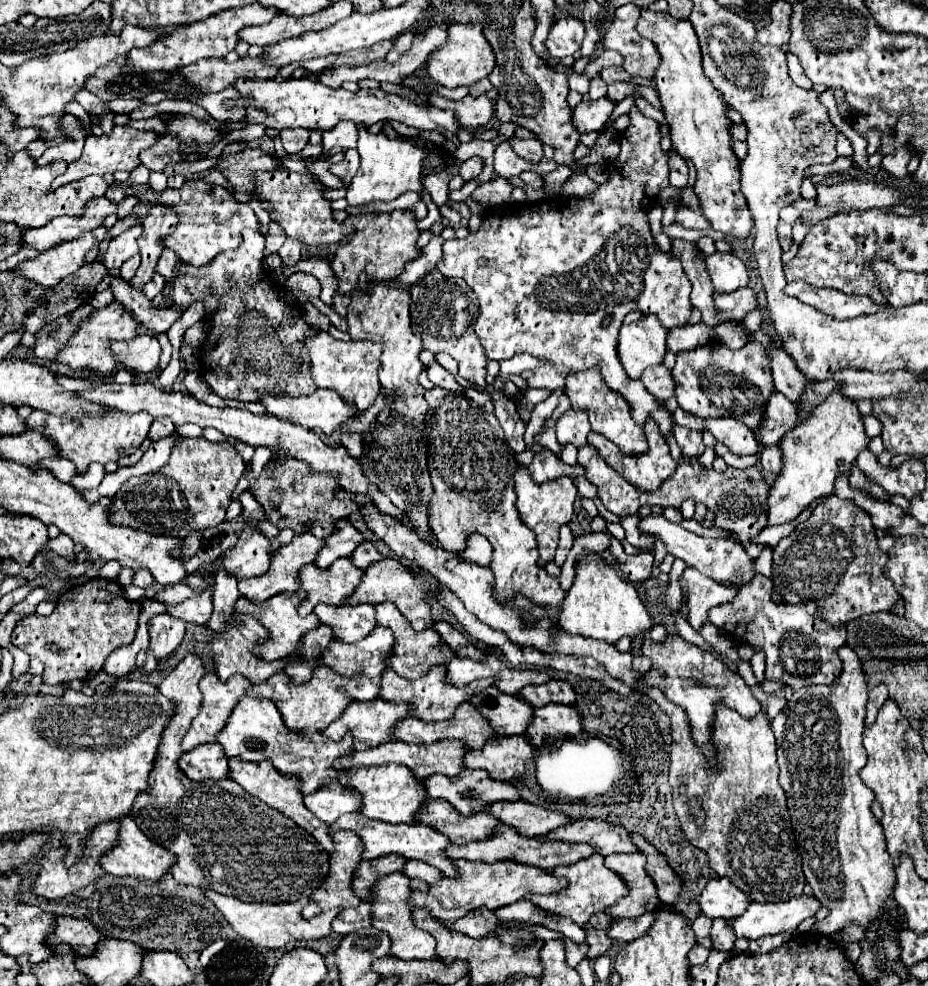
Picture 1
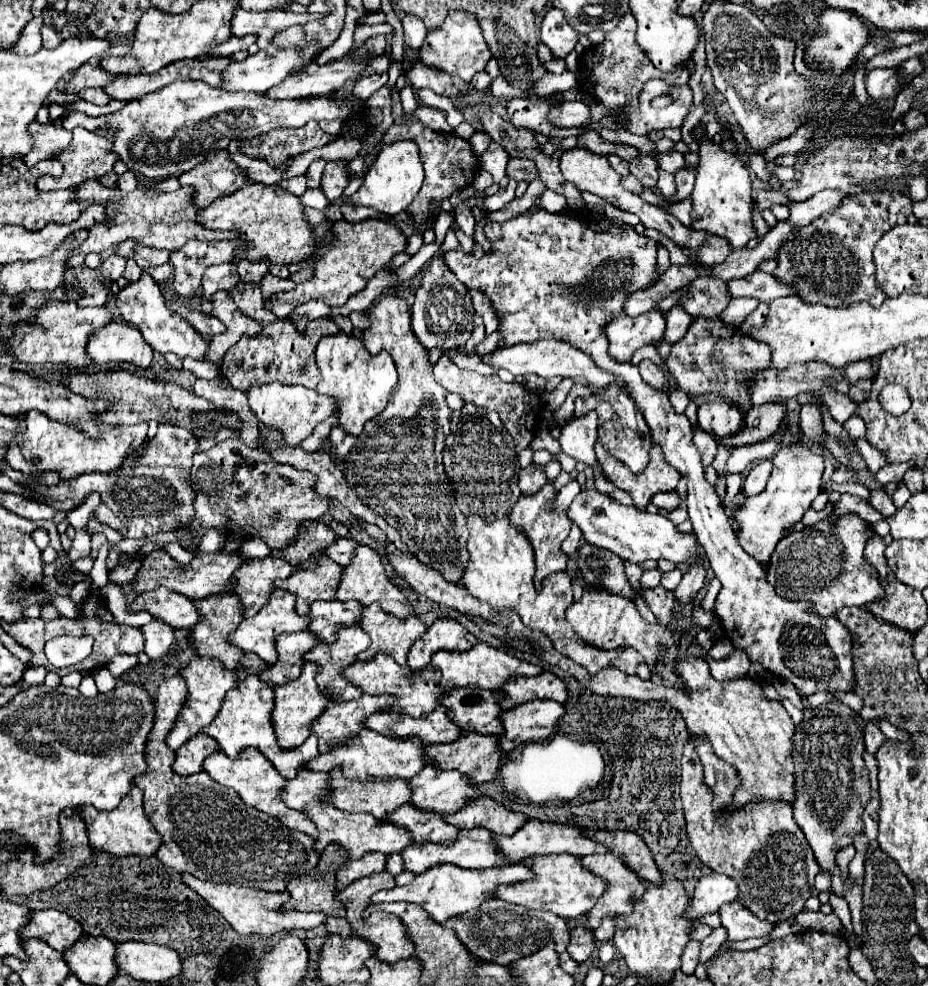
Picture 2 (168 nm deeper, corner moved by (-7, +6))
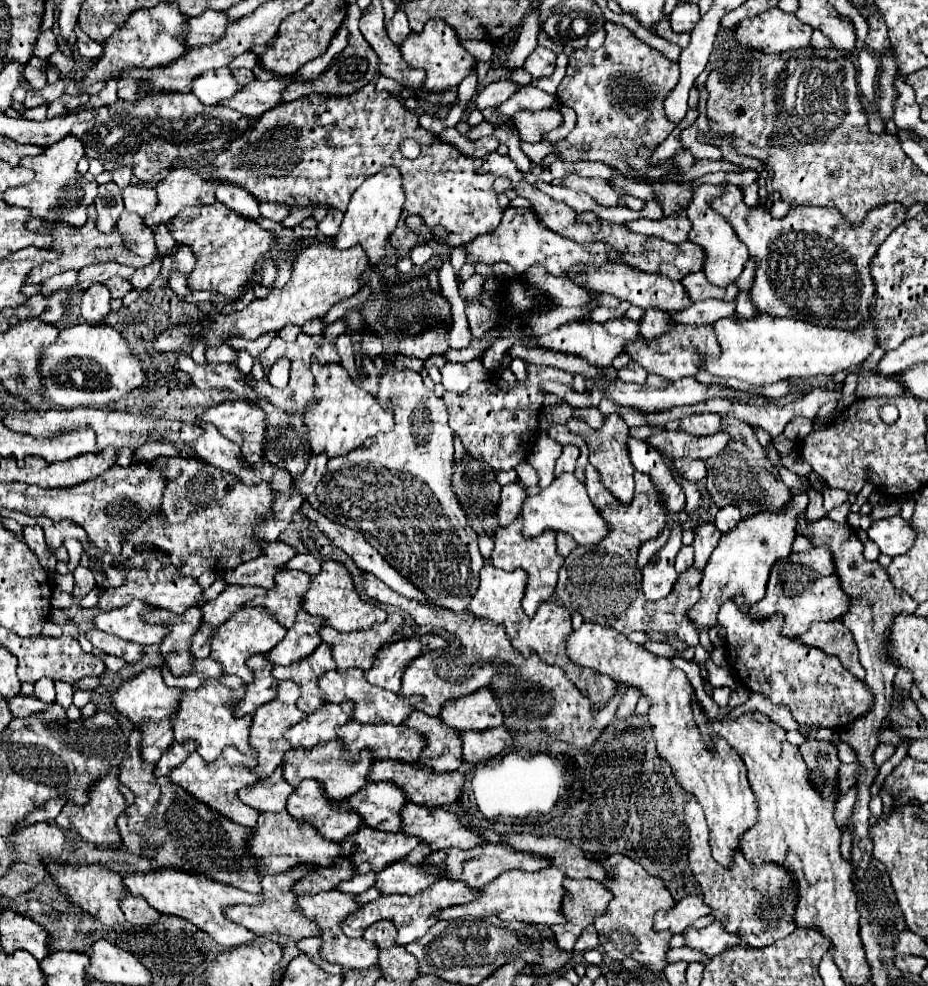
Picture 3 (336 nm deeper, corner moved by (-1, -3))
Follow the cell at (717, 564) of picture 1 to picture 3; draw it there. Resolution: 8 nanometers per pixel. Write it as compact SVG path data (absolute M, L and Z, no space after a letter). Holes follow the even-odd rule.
M561 473L539 495L527 497L527 501L523 503L521 515L523 515L523 533L527 537L535 537L547 529L553 529L553 531L563 531L563 533L571 535L577 545L593 547L611 533L607 521L603 519L599 509L589 499L585 485L579 483L573 473Z

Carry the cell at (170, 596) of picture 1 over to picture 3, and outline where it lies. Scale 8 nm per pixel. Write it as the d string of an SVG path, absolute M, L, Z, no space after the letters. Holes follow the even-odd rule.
M135 599L127 607L113 609L107 613L101 613L93 619L95 627L105 629L105 633L113 633L117 637L123 637L127 641L135 641L141 645L153 645L161 643L165 635L169 633L167 625L157 625L157 623L147 623L143 615L155 611L155 607Z

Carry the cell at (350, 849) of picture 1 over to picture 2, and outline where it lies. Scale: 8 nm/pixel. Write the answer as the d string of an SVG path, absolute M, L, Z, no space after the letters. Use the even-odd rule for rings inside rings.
M329 844L321 852L317 868L309 876L295 876L287 882L287 892L291 896L281 910L299 912L325 912L325 916L343 918L345 906L335 900L335 872L347 860L347 854L339 844Z

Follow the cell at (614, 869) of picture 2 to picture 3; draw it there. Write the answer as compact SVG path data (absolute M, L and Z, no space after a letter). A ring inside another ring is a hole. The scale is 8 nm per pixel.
M565 879L563 887L571 893L571 901L563 905L563 911L567 913L567 925L553 925L553 933L557 937L557 943L563 951L571 951L577 937L583 933L587 925L593 923L595 917L603 915L607 911L607 905L613 897L613 893L595 879Z

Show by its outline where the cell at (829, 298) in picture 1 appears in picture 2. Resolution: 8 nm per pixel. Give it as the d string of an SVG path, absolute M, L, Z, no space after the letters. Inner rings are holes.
M755 270L747 278L731 280L727 284L727 288L729 288L729 296L733 296L733 298L747 296L747 298L757 298L759 302L773 302L775 298L789 296L793 292L793 288L783 286L771 274L765 274L761 270Z

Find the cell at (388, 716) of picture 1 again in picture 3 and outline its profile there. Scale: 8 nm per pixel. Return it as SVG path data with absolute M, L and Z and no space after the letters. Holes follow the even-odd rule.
M343 701L339 705L329 703L323 709L317 709L315 713L307 715L303 721L299 721L299 725L291 727L287 733L287 741L291 741L295 749L311 751L323 741L337 739L337 727L351 721L353 709L353 701Z

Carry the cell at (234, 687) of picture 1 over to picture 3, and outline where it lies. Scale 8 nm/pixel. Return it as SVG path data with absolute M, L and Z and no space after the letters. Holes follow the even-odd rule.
M145 669L135 679L123 683L113 695L113 705L117 711L125 713L135 725L143 727L143 759L157 763L163 755L163 749L169 749L175 743L175 731L171 725L171 717L179 711L179 703L183 697L183 689L169 687L163 681L161 669Z

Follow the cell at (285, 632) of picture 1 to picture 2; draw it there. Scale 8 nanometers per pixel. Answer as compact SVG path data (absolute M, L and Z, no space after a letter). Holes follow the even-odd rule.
M275 590L273 596L269 596L269 602L249 620L243 620L235 632L227 636L229 644L245 650L245 652L255 652L263 662L275 664L277 662L277 650L275 650L275 638L283 632L299 632L309 626L307 616L299 616L295 612L295 596L285 592L285 590Z

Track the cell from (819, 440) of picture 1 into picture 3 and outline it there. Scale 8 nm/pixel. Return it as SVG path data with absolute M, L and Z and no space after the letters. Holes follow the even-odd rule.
M805 491L791 493L791 499L781 509L767 509L751 517L745 517L739 521L739 525L721 535L719 545L713 549L709 563L703 569L703 579L699 585L701 599L695 603L693 609L689 609L689 617L695 621L697 627L717 625L717 609L725 599L737 595L737 603L743 609L747 609L763 597L771 565L791 553L791 545L797 535L797 523L799 517L805 513L807 503L809 497Z

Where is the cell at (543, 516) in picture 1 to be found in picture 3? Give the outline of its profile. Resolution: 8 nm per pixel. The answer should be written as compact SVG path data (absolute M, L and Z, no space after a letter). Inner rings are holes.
M521 515L511 525L497 529L495 549L491 553L491 561L495 563L495 567L501 567L501 569L521 567L527 571L529 581L527 581L527 589L525 589L525 597L523 597L523 609L529 617L533 617L539 603L545 599L551 599L555 585L557 585L557 575L559 575L563 559L555 553L555 531L543 531L537 537L525 537L521 529L523 529L523 517Z

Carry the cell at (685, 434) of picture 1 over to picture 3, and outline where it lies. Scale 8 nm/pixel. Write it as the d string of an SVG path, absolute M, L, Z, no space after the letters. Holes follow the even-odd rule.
M687 457L683 459L675 459L675 467L689 479L689 481L701 481L707 475L707 467L705 461L691 461Z

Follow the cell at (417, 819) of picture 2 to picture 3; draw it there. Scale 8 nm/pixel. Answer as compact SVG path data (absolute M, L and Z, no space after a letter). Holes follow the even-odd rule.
M363 827L359 833L347 837L341 843L343 855L357 865L359 873L367 871L381 871L391 861L401 861L409 855L411 849L419 845L419 837L411 837L403 831L399 833L385 833L379 829Z

